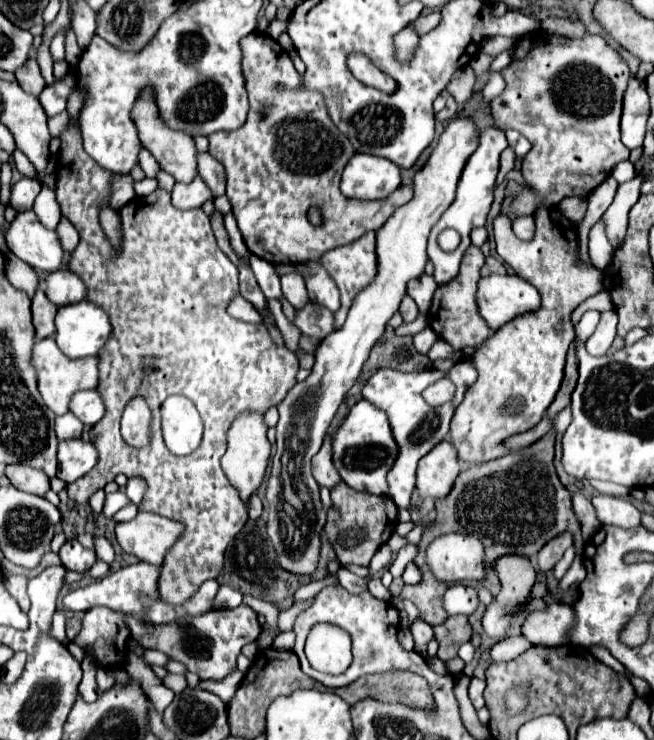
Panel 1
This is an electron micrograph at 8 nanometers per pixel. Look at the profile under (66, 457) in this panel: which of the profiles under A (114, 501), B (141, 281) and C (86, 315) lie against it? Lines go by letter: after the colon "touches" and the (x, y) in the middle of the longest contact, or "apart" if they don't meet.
A: apart
B: touches (93, 467)
C: apart

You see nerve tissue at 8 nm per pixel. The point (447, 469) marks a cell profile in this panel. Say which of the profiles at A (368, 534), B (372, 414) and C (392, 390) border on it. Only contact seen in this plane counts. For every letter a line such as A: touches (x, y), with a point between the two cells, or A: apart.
A: apart
B: apart
C: touches (422, 457)

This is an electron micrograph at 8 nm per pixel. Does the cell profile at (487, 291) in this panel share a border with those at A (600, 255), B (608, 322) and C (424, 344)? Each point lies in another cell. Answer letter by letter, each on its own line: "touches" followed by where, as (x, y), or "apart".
A: apart
B: apart
C: apart

